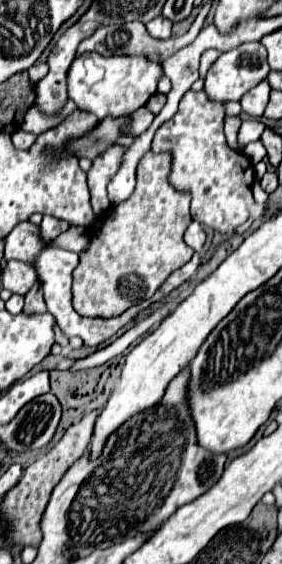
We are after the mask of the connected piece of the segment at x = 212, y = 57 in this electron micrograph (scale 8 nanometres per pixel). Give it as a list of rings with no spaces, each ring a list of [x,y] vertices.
[[[207,50],[203,56],[201,56],[201,78],[205,78],[205,72],[209,70],[209,66],[217,60],[221,56],[221,52],[217,52],[217,50]]]

